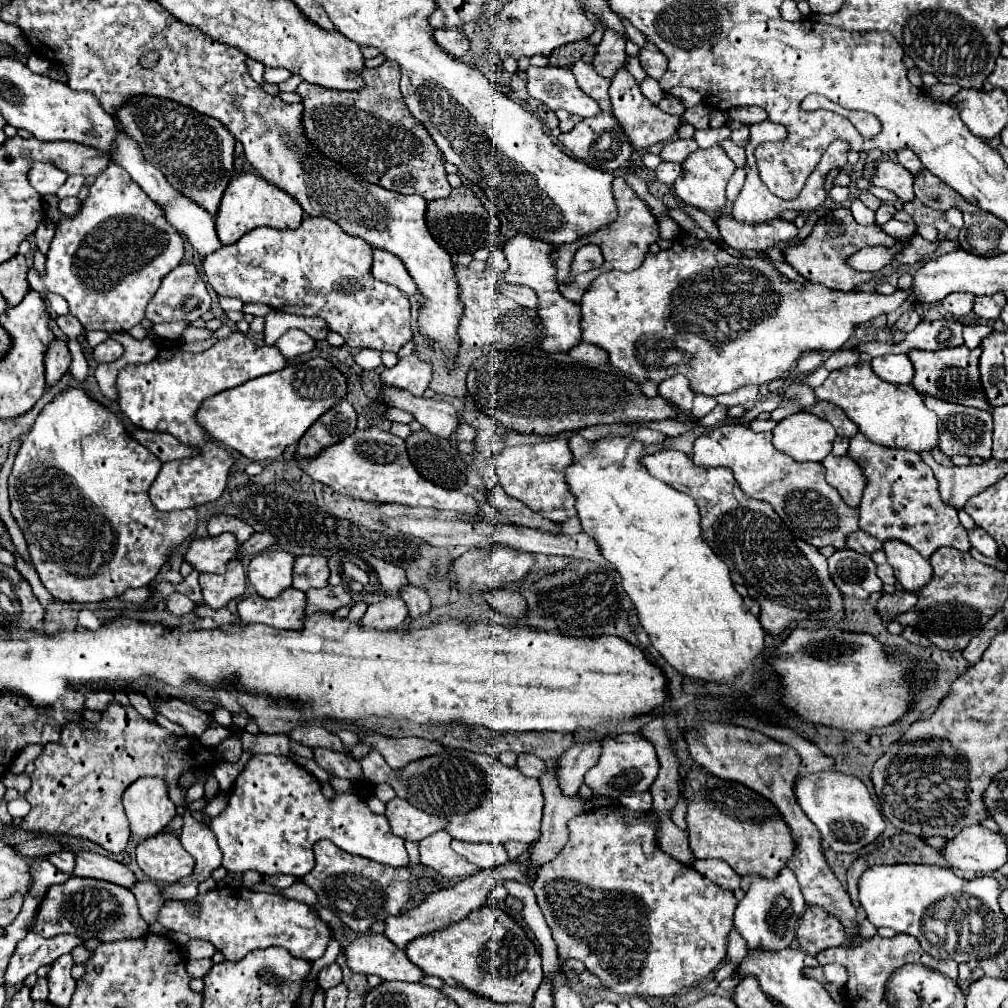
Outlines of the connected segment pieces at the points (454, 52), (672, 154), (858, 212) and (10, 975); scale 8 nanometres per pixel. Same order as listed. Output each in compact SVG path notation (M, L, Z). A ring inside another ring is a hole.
M436 29L432 33L432 39L454 59L460 59L470 47L470 41L466 39L466 35L460 29Z
M678 139L678 141L670 141L666 143L666 147L662 149L660 157L664 161L674 161L674 163L682 163L690 153L694 153L698 149L694 139Z
M858 199L852 201L850 211L852 211L856 223L860 223L860 225L874 225L874 211L868 209L866 205L862 205L862 201L858 201Z
M28 933L16 947L14 955L10 957L4 985L12 987L26 979L26 975L36 973L38 967L52 963L64 953L70 953L76 945L82 945L78 937L72 935L60 935L52 939L44 939L38 933Z

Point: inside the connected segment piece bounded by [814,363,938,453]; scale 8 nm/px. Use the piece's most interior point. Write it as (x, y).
(895, 415)

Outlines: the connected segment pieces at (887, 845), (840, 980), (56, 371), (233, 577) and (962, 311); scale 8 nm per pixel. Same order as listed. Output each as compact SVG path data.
M896 833L890 839L884 839L876 843L868 855L858 857L850 869L848 869L848 893L852 897L858 895L858 879L860 875L872 867L872 865L894 865L894 863L932 863L932 865L942 865L948 867L944 857L922 837L910 835L910 833Z
M836 963L824 965L824 975L830 983L836 983L840 987L844 987L844 983L846 983L846 969L842 965L836 965Z
M54 341L46 353L46 383L56 385L70 367L70 351L64 341Z
M230 561L224 575L202 573L200 587L204 593L204 603L212 609L226 607L232 599L238 599L246 593L246 569L240 561Z
M952 293L952 295L944 297L942 305L946 307L948 313L952 313L956 317L966 317L972 313L974 299L976 299L976 295L972 295L972 293Z

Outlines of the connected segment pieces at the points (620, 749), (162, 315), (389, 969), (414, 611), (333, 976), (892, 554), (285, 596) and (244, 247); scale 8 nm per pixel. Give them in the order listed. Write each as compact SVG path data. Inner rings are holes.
M622 733L622 735L608 737L604 741L604 749L598 763L586 773L586 785L590 785L592 793L596 795L608 795L618 799L624 793L648 791L658 775L658 769L660 765L658 765L654 743L642 735Z
M180 263L176 269L172 269L160 289L156 291L156 295L152 297L152 301L146 307L146 317L152 323L170 323L170 321L196 321L200 319L202 313L210 311L210 293L206 289L204 279L200 277L198 269L192 263Z
M358 935L348 943L344 955L346 965L354 973L378 975L384 981L420 981L424 977L406 953L396 949L386 935Z
M406 585L400 591L400 597L404 599L404 603L408 605L408 617L410 619L418 619L422 615L426 615L430 611L430 597L424 589L414 587L414 585Z
M336 963L324 967L324 969L318 973L318 985L320 985L320 987L330 989L330 987L336 987L338 983L342 983L342 969L340 969Z
M890 541L888 545L884 545L888 563L894 567L894 575L898 579L898 583L912 593L918 593L918 589L922 589L930 577L932 577L932 565L920 557L912 547L904 545L902 541Z
M286 589L276 601L264 601L264 597L250 595L238 603L242 623L266 623L278 629L304 629L306 593Z
M304 217L298 229L276 231L270 227L258 227L246 233L240 241L224 245L204 259L206 281L218 295L236 297L242 303L264 303L284 313L302 317L320 317L326 321L330 331L344 337L348 347L354 349L378 349L398 353L404 343L412 339L410 329L410 303L406 295L382 281L372 277L372 247L358 237L344 233L328 217Z

